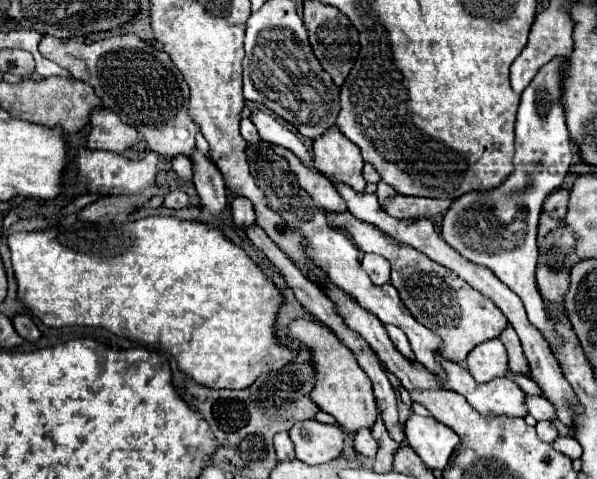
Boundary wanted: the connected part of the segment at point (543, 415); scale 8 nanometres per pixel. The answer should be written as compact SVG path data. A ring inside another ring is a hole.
M525 395L525 407L527 407L529 415L533 415L537 421L555 419L553 405L551 405L549 401L545 401L545 397L539 397L539 395Z

